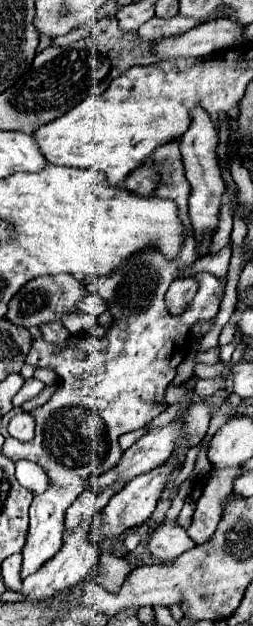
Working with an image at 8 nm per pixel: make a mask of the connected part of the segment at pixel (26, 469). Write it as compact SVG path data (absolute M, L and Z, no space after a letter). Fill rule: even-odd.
M16 461L16 479L22 487L34 491L34 495L40 495L44 489L48 489L50 479L46 479L46 473L40 465L32 461Z

